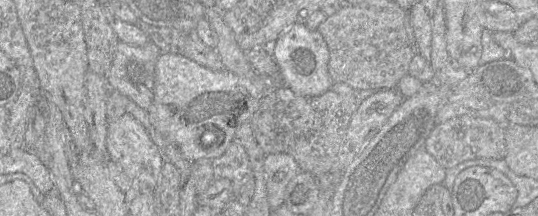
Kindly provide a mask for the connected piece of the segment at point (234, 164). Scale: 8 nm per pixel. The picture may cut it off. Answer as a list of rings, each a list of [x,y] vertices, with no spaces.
[[[233,142],[219,158],[212,160],[215,179],[226,178],[232,182],[233,198],[238,197],[241,188],[254,179],[249,156],[245,148]]]

